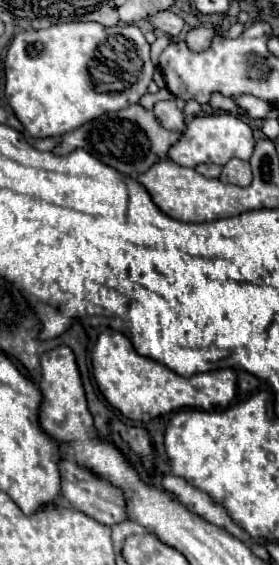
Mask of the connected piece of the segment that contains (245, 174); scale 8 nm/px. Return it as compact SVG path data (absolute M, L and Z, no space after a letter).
M232 158L220 174L220 180L224 184L236 184L236 186L248 186L252 182L252 170L250 164L238 158Z

